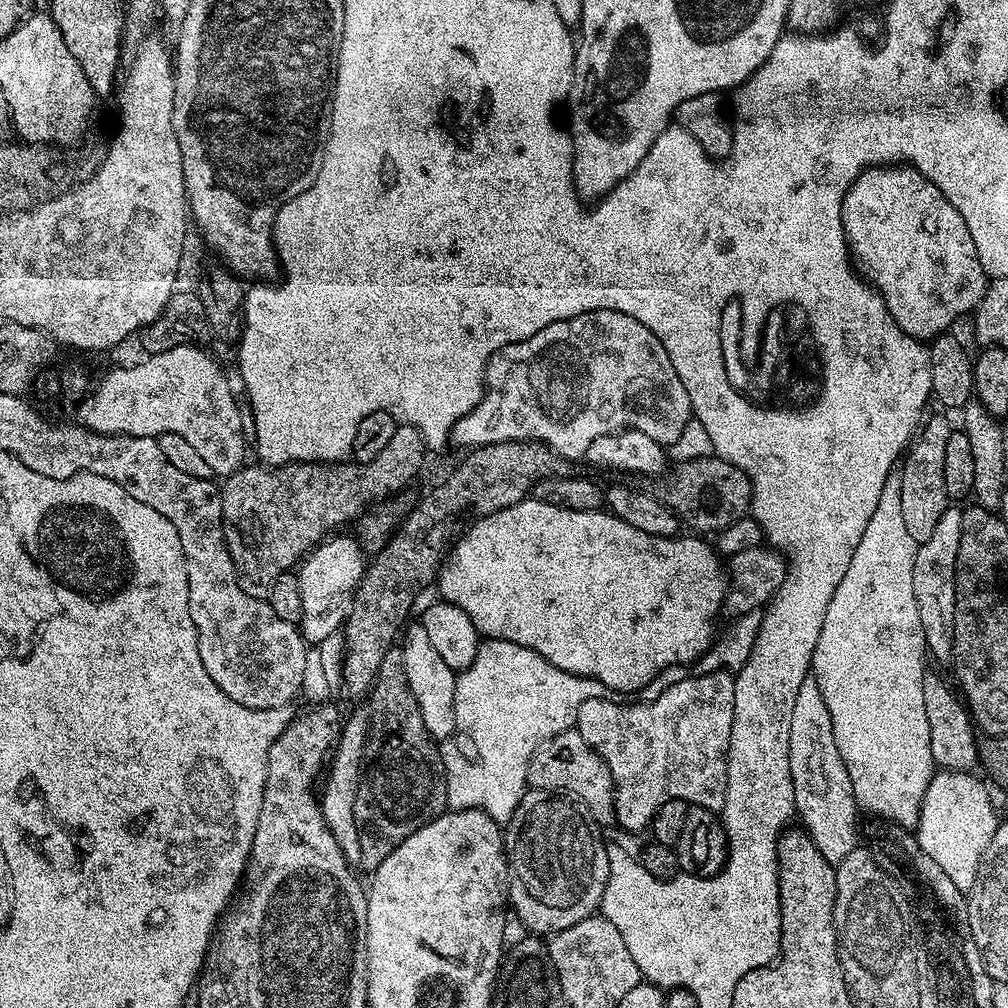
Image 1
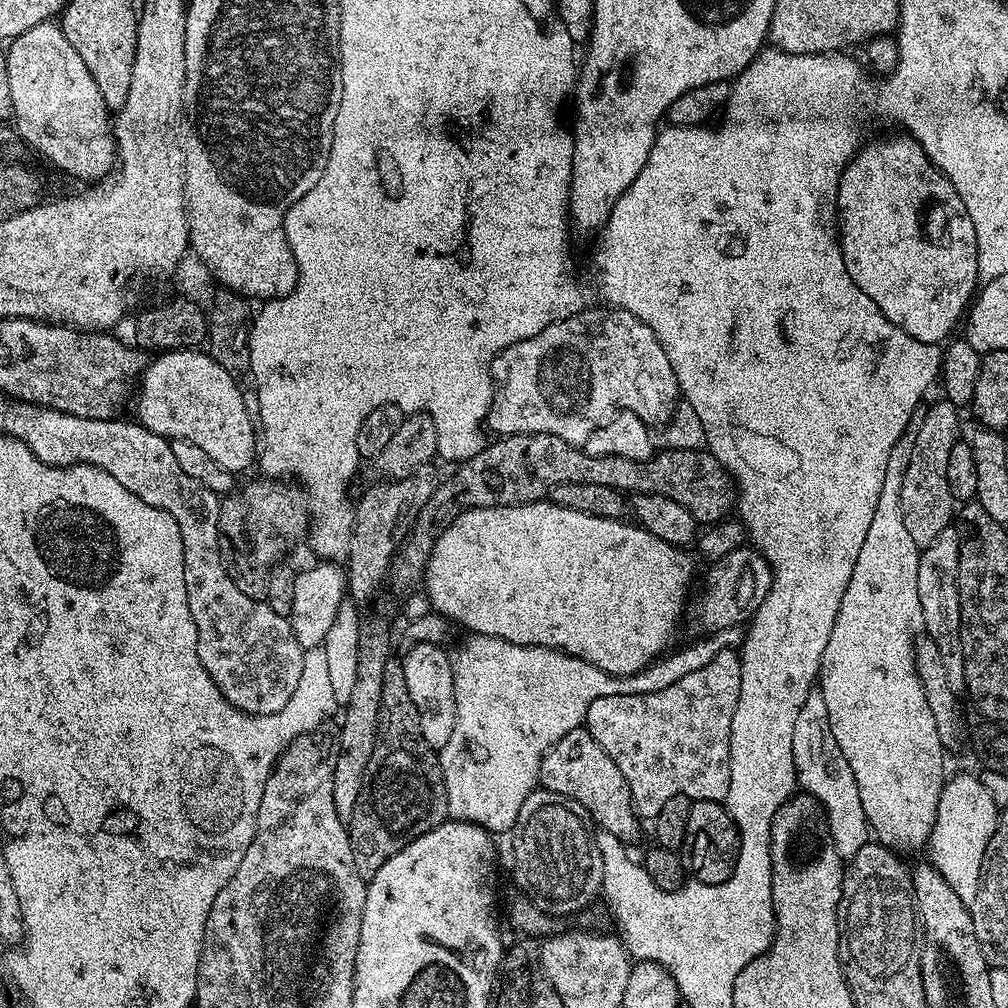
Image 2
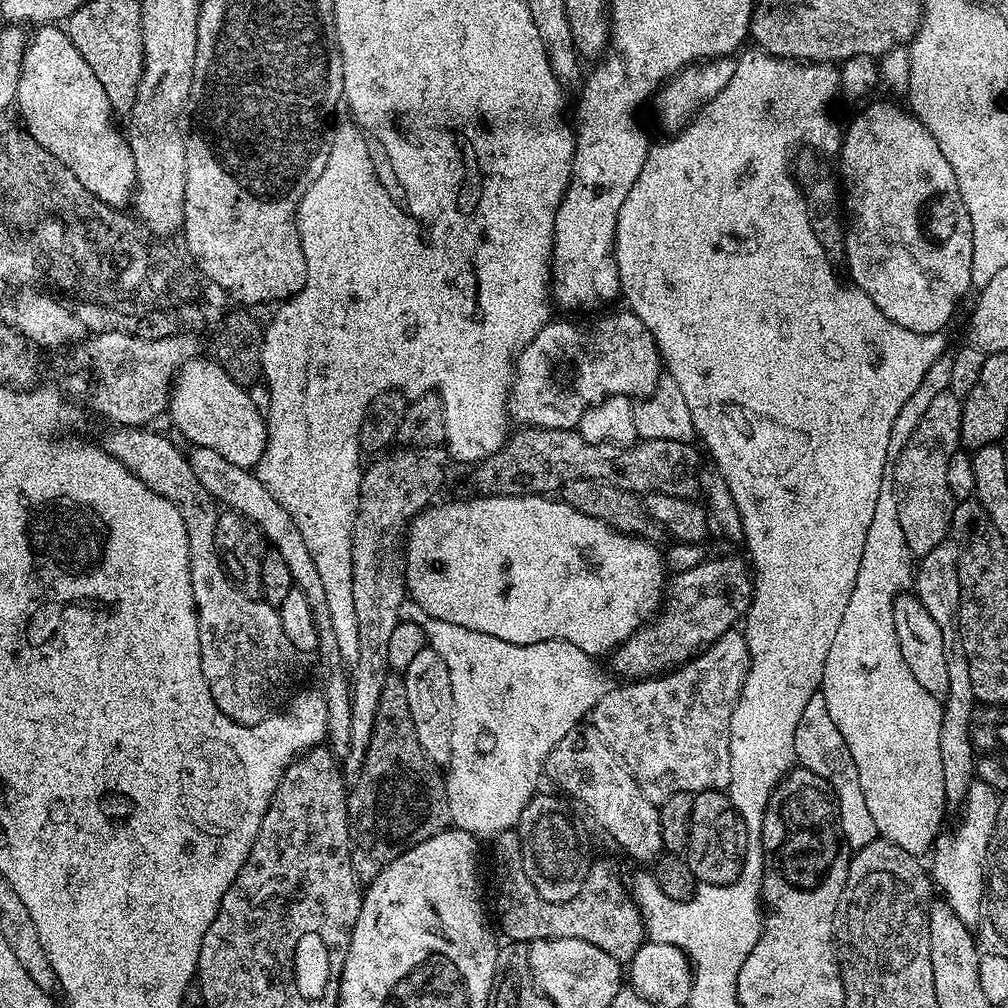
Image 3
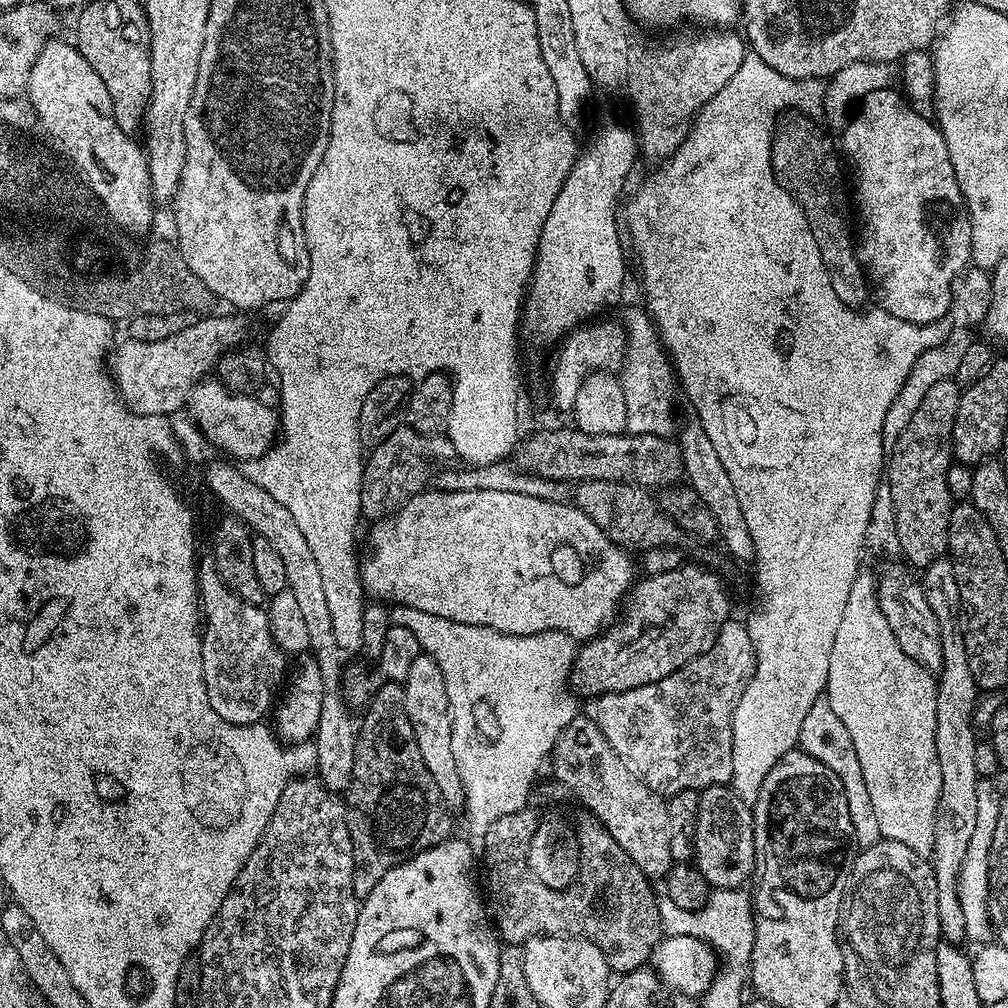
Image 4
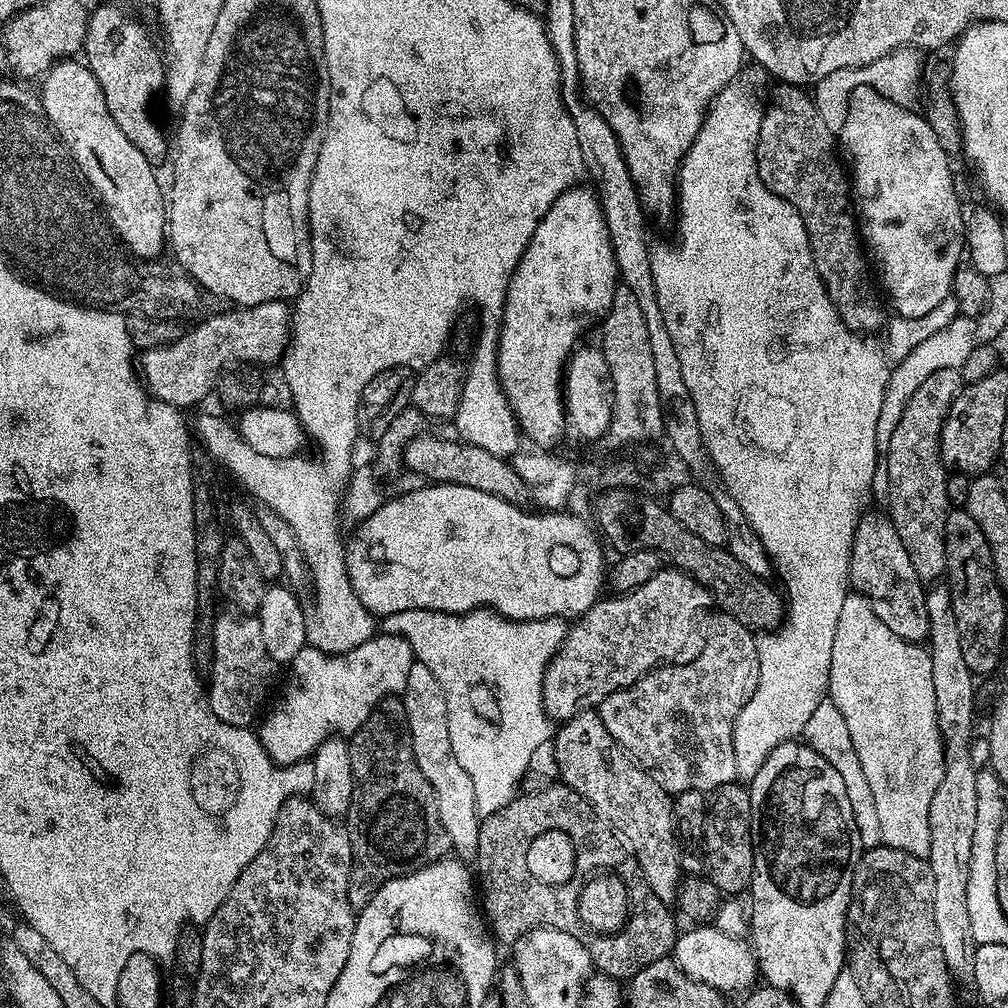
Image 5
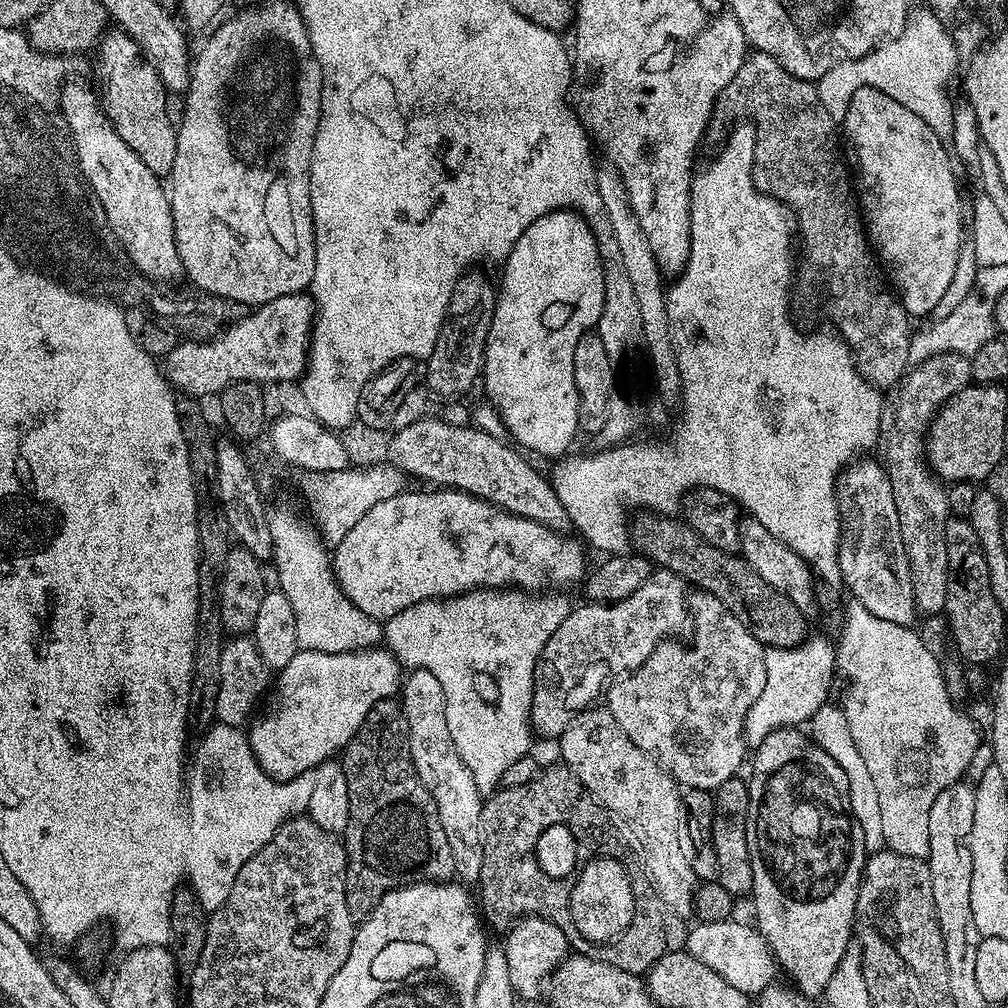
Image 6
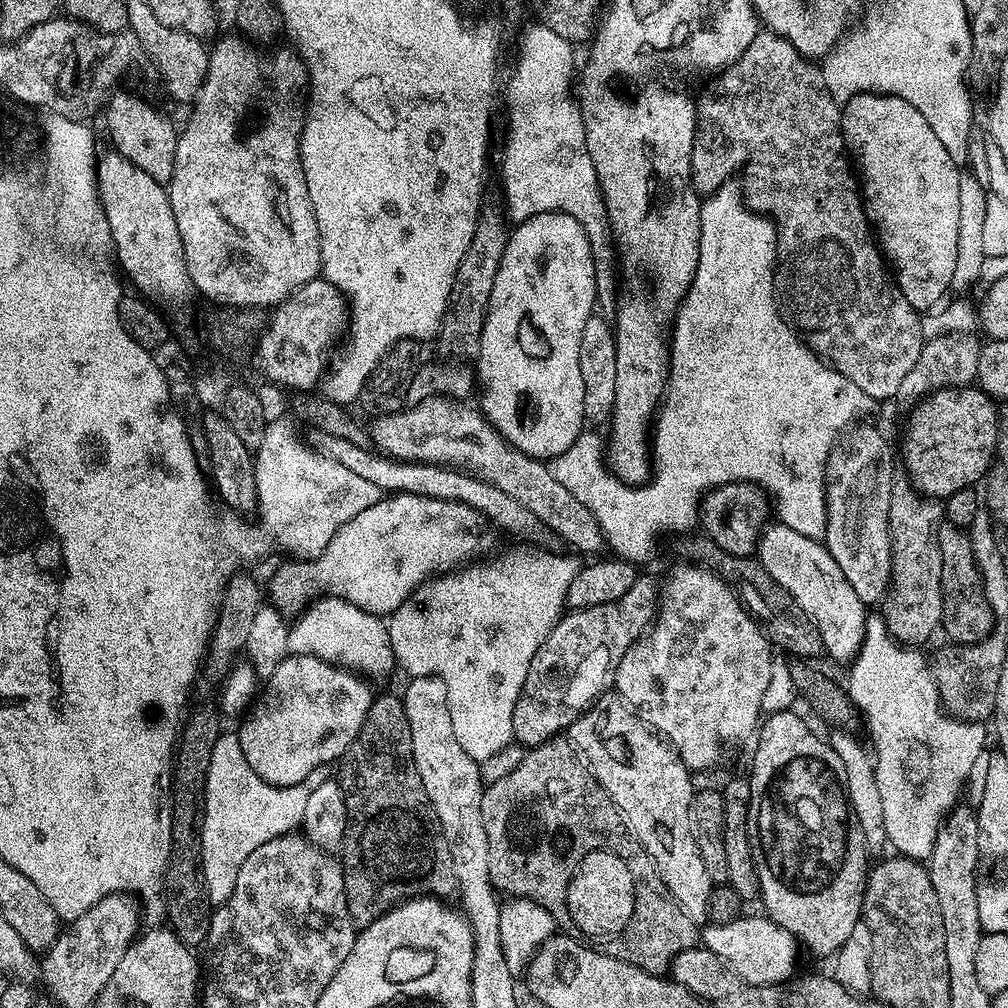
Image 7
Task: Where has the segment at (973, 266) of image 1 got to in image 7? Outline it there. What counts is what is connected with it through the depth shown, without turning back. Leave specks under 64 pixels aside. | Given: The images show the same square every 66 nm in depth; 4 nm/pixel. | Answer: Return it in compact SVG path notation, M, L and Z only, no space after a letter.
M858 92L850 99L843 101L840 113L840 132L844 136L845 145L849 149L856 148L854 152L854 164L858 169L858 184L862 189L862 203L865 212L868 213L869 225L874 229L874 235L879 243L880 251L884 253L891 271L894 273L896 284L902 290L906 302L914 306L917 310L932 310L943 301L943 296L949 295L951 279L954 276L954 264L957 261L958 249L958 186L961 176L961 169L956 169L956 164L952 161L949 145L944 144L934 130L930 130L930 122L914 106L910 106L908 100L903 100L891 94L883 92Z

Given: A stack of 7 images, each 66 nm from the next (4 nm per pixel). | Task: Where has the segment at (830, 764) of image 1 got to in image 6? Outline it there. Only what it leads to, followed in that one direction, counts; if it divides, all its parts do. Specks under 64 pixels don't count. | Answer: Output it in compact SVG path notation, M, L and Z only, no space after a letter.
M835 702L823 704L813 714L810 727L812 727L810 735L813 742L822 750L826 750L826 754L830 754L830 758L834 758L834 762L838 762L838 766L842 766L842 770L846 774L846 786L850 790L850 810L862 830L865 853L881 851L885 847L885 842L882 838L882 813L878 802L878 793L874 786L874 777L870 775L870 770L862 759L858 746L854 746L854 738L850 735L850 725L846 722L843 707Z

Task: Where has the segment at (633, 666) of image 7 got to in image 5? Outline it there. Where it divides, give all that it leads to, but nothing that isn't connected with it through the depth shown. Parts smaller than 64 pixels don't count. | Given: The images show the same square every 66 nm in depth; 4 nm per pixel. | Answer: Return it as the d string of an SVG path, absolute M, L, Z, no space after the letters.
M727 614L719 615L711 617L710 627L707 629L704 645L702 646L702 654L698 654L698 658L694 658L694 662L657 666L652 671L647 672L638 683L631 684L628 688L619 688L617 692L610 693L598 705L602 722L606 726L606 730L616 740L616 743L632 757L633 761L639 767L651 774L659 784L663 784L665 792L669 794L684 792L688 788L698 788L701 792L707 794L712 789L723 784L733 783L737 779L736 767L734 766L734 726L736 725L736 719L742 710L742 706L746 706L746 702L750 702L750 694L754 694L754 690L758 686L760 663L758 662L758 650L756 649L757 637L742 622L738 622L734 617Z

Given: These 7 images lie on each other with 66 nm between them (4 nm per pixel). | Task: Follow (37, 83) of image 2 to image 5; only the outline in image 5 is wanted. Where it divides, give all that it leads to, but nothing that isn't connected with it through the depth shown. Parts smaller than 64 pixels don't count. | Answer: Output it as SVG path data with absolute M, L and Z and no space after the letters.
M65 58L53 64L44 73L42 83L44 85L39 86L38 93L48 121L52 123L61 142L67 144L81 174L92 183L92 188L100 198L103 211L108 213L108 221L112 223L112 229L116 231L120 241L136 256L159 257L159 252L165 251L166 248L168 226L165 189L160 189L160 184L156 181L157 169L148 161L146 154L137 150L134 142L130 142L130 138L122 134L118 122L110 118L110 110L106 106L102 86L98 86L98 78L94 78L87 63L76 58Z

